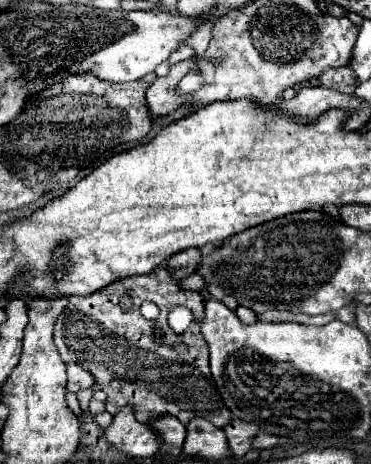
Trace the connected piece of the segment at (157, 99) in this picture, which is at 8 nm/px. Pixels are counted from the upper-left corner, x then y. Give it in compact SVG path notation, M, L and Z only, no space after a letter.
M192 56L192 58L172 66L168 76L156 78L150 84L150 88L146 92L146 100L148 100L148 108L150 108L152 116L156 116L156 118L166 116L166 114L174 112L176 108L180 108L182 104L186 104L188 96L176 94L176 86L182 76L186 76L190 70L196 70L196 68L198 68L198 64L196 64L196 58Z

